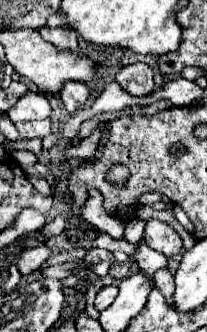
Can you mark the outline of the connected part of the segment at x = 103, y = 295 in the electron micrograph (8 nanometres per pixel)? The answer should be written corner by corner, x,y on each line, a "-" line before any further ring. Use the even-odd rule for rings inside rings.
103,286
99,292
97,292
97,298
95,298
95,304
111,304
117,296
117,286

